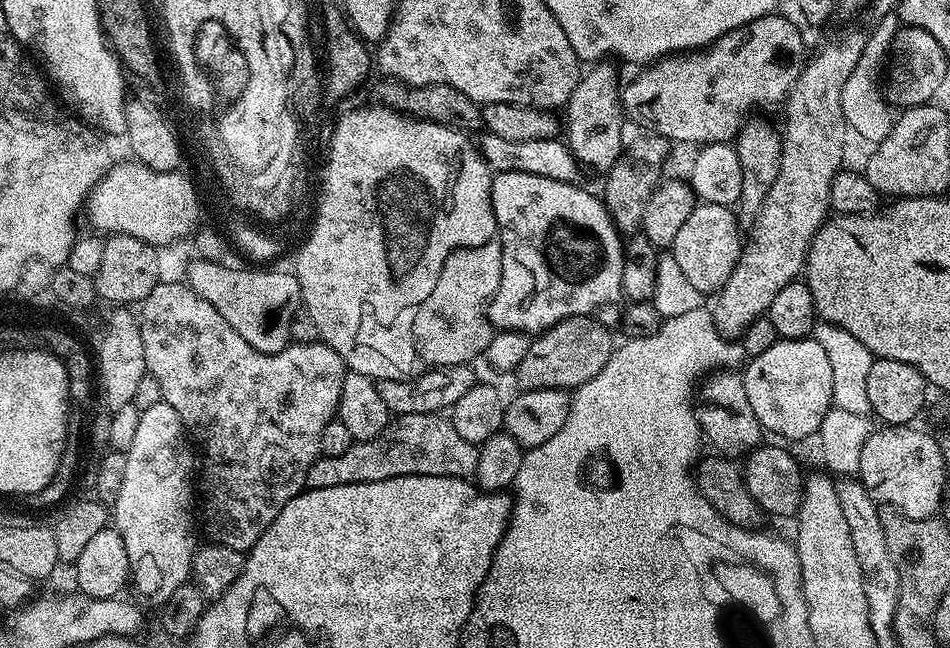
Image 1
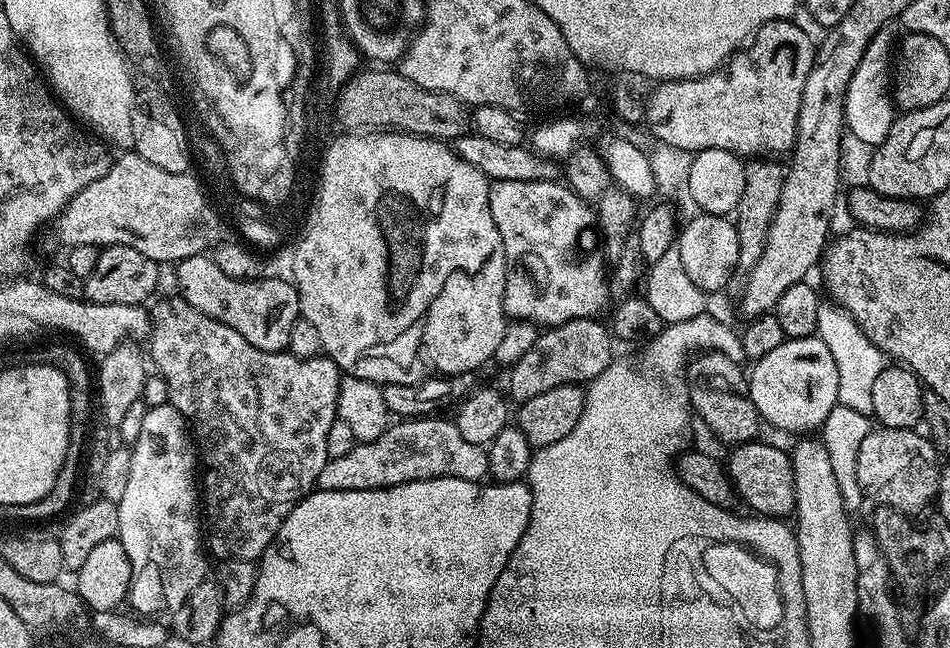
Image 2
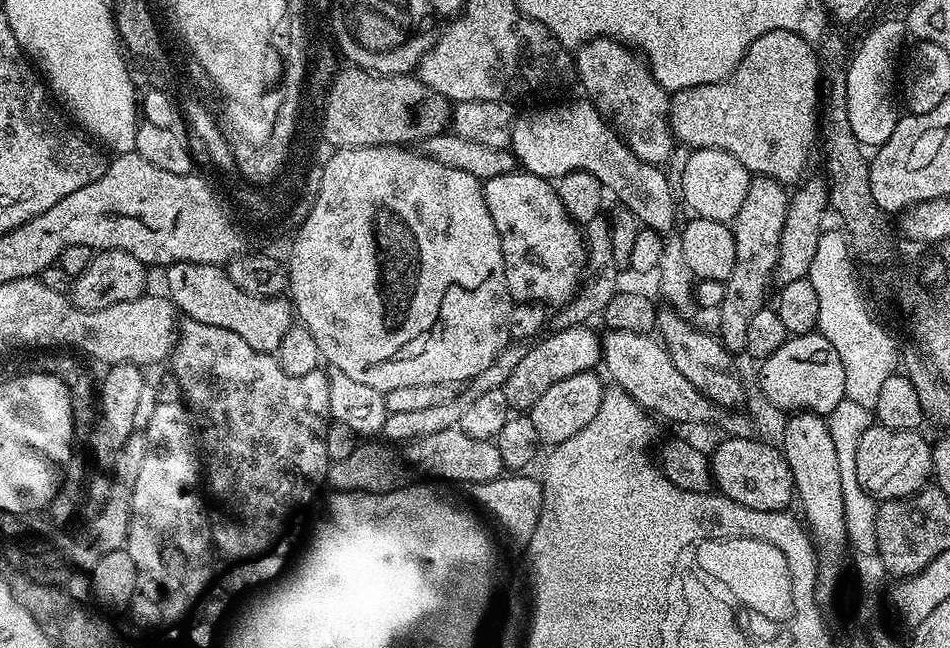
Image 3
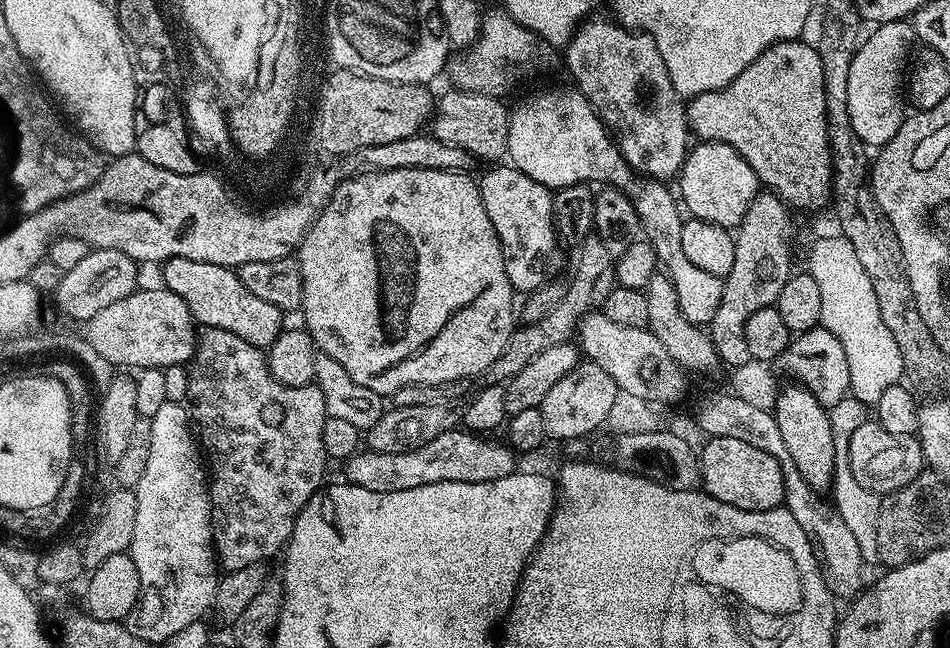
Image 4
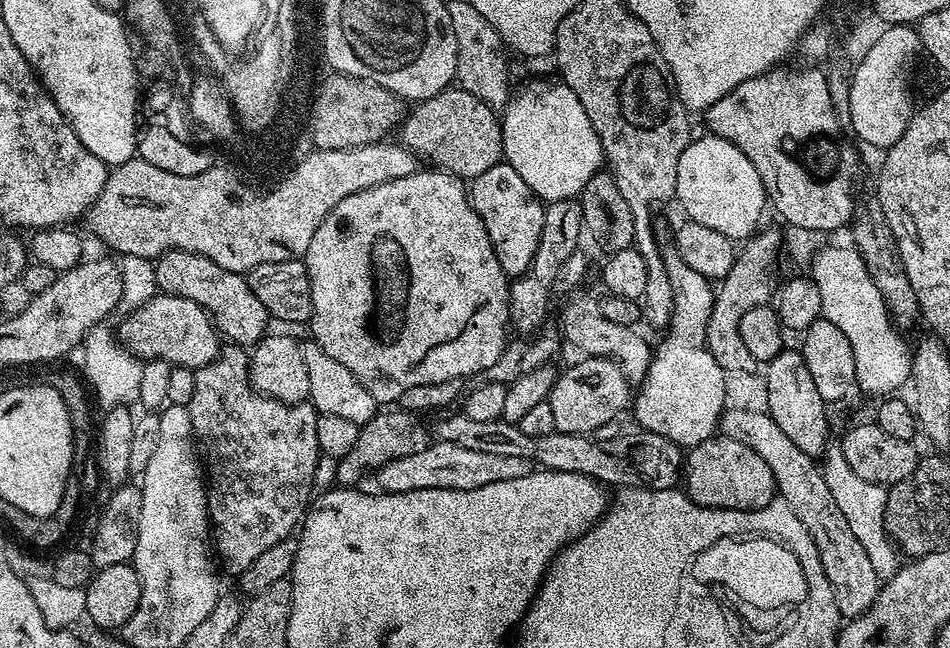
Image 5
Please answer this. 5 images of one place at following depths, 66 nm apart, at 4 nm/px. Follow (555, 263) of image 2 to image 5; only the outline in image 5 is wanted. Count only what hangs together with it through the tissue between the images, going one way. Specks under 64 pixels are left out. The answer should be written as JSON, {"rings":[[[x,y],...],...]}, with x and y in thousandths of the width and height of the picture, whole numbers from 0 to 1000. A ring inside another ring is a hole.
{"rings":[[[527,250],[516,256],[512,269],[503,269],[496,279],[495,307],[503,336],[507,336],[507,349],[512,349],[524,410],[528,410],[536,429],[549,424],[559,410],[566,386],[567,363],[571,361],[574,316],[568,304],[554,287],[539,255]]]}

